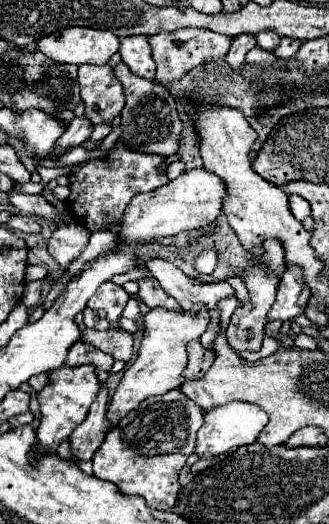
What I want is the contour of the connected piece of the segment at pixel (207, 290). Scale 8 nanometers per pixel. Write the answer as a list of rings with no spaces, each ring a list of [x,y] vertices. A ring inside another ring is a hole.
[[[150,259],[150,261],[146,261],[146,269],[158,279],[160,287],[162,287],[168,295],[172,295],[172,297],[182,305],[182,309],[186,309],[188,313],[196,315],[196,313],[200,313],[202,309],[208,309],[208,313],[210,313],[210,325],[208,325],[208,331],[200,337],[200,343],[204,343],[204,347],[208,347],[208,351],[212,351],[212,353],[216,355],[216,351],[214,351],[214,341],[216,341],[216,331],[220,331],[220,323],[218,323],[218,319],[216,319],[216,303],[218,303],[220,299],[226,299],[228,295],[234,295],[234,289],[230,287],[230,283],[226,283],[226,281],[222,281],[222,283],[200,283],[200,281],[194,281],[194,279],[186,277],[178,267],[174,267],[172,263],[168,263],[168,261],[164,261],[164,259]]]

